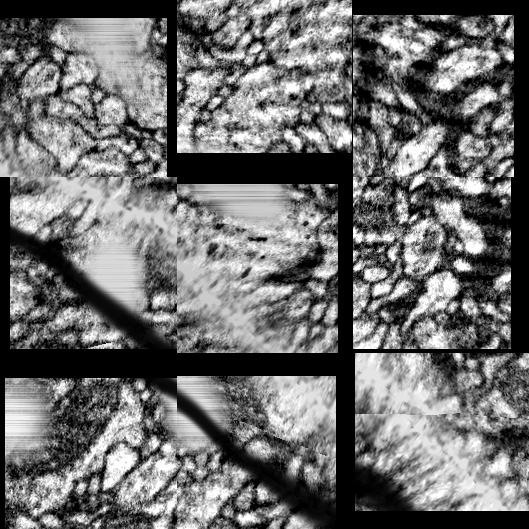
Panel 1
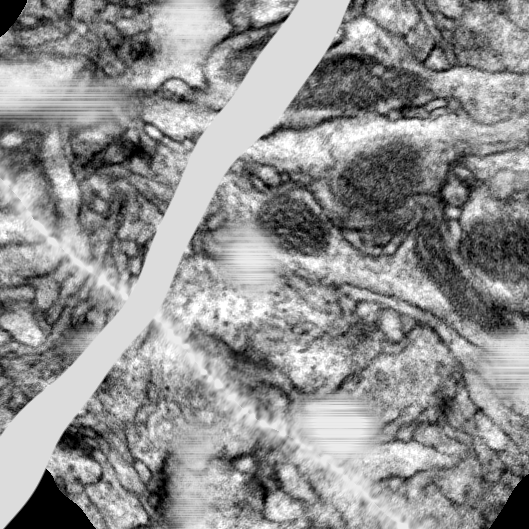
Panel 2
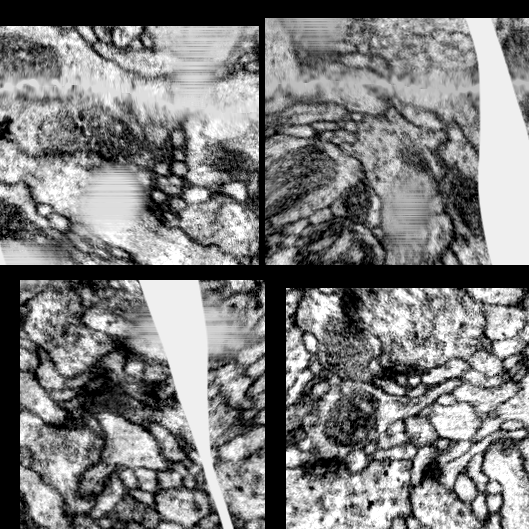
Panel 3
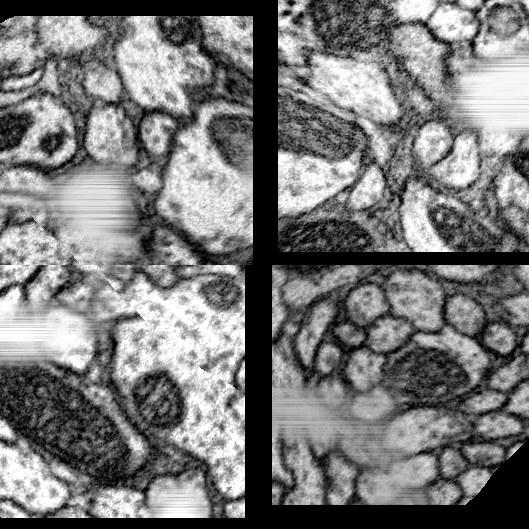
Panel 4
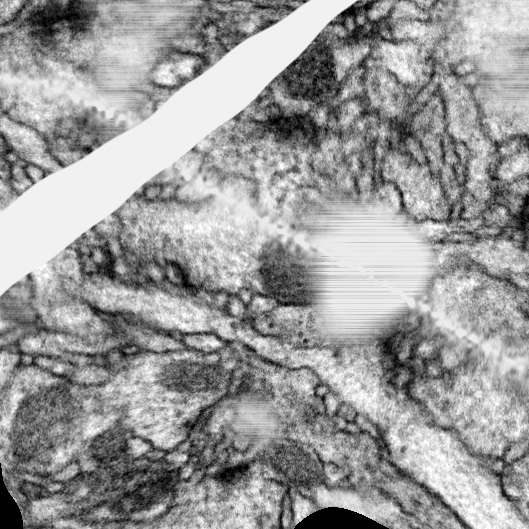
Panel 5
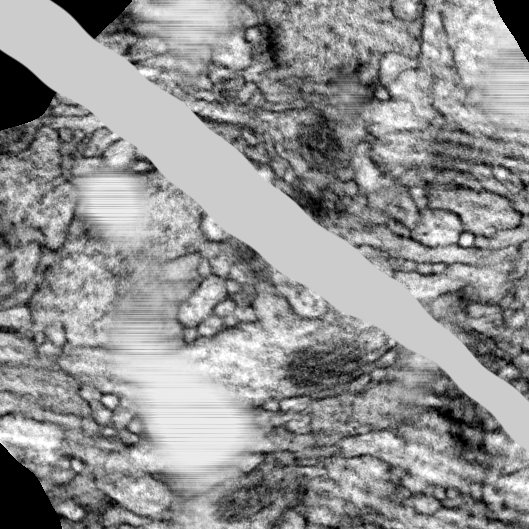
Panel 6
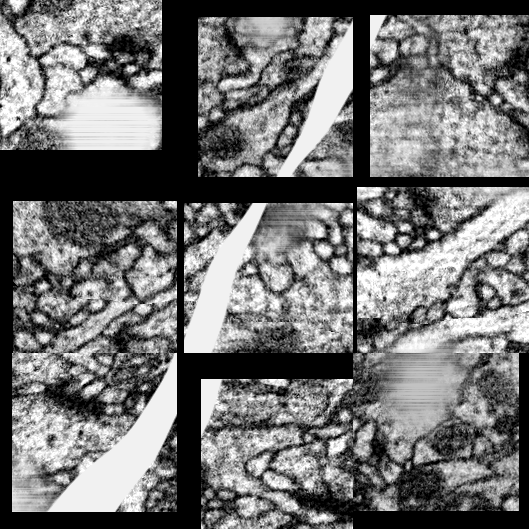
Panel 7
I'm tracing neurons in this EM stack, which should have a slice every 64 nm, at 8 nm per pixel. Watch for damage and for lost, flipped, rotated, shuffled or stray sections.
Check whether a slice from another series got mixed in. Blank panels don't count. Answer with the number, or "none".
4

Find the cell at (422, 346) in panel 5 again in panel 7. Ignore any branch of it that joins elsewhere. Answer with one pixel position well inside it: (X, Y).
(109, 395)

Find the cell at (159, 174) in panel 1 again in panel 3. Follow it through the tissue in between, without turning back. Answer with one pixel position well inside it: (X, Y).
(351, 356)

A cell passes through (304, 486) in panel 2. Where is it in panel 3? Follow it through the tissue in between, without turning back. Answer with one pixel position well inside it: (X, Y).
(350, 418)

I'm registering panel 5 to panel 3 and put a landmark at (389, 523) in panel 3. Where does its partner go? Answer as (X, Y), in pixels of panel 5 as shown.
(358, 188)

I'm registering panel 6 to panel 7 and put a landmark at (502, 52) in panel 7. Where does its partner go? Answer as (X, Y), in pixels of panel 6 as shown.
(17, 223)

